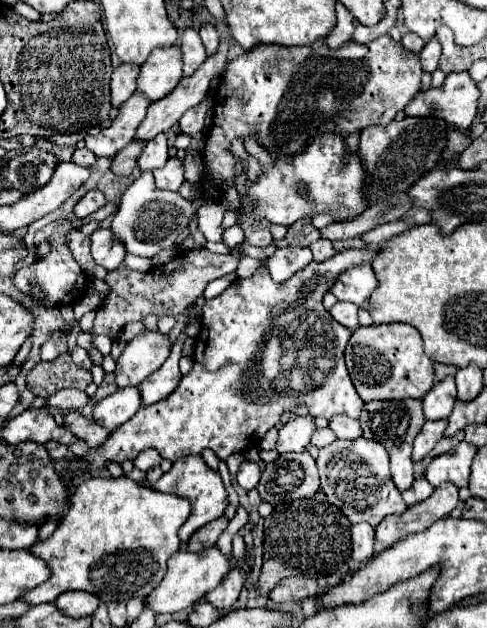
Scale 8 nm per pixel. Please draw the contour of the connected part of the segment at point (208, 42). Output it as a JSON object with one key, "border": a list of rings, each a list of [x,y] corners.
{"border":[[[202,23],[200,27],[200,37],[202,37],[202,43],[206,47],[206,53],[214,53],[216,47],[218,47],[218,33],[216,33],[216,25],[214,23]]]}

